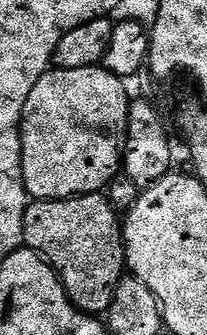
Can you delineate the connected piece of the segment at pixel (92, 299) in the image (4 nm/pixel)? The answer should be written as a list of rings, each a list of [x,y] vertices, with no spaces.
[[[104,195],[72,196],[69,200],[33,200],[25,210],[23,234],[24,247],[38,252],[52,264],[69,299],[81,311],[108,313],[113,292],[123,279],[127,265],[123,228],[118,213]]]

